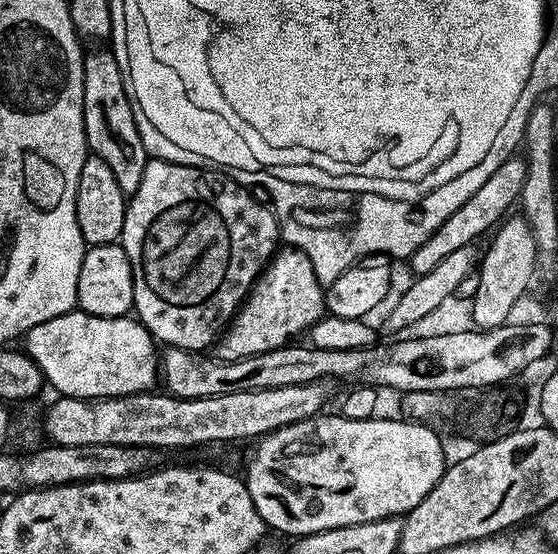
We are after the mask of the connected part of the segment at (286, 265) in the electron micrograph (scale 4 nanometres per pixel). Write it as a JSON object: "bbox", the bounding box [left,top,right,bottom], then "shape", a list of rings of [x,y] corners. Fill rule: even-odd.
{"bbox":[216,247,326,359],"shape":[[[278,247],[250,288],[237,315],[216,341],[216,359],[251,358],[251,354],[263,354],[296,341],[300,332],[301,335],[308,333],[309,327],[326,315],[325,294],[326,289],[319,278],[315,278],[315,266],[311,266],[311,258],[307,258],[305,251],[302,248]]]}

